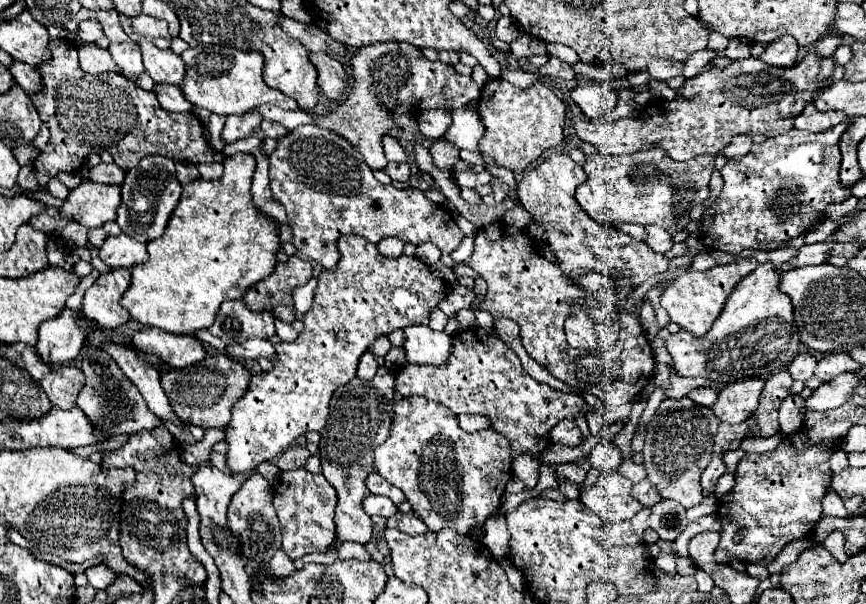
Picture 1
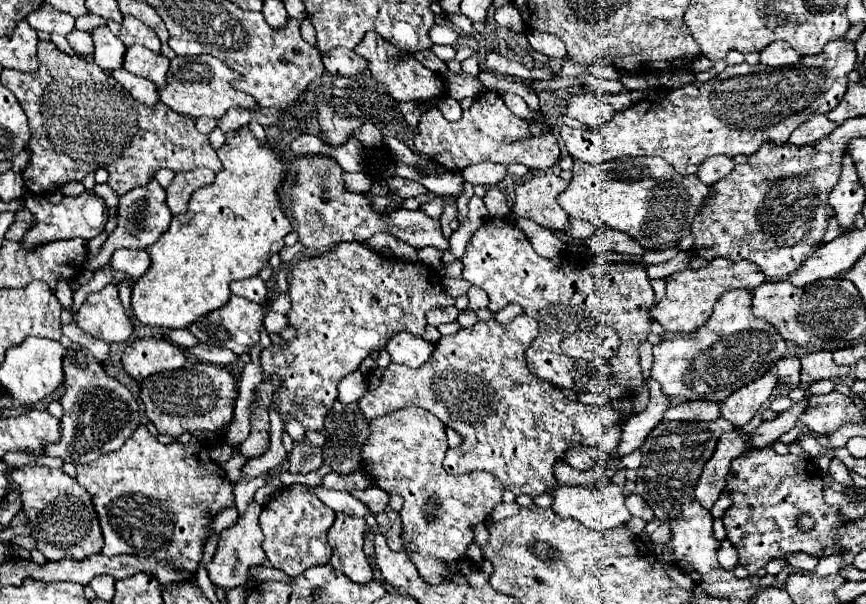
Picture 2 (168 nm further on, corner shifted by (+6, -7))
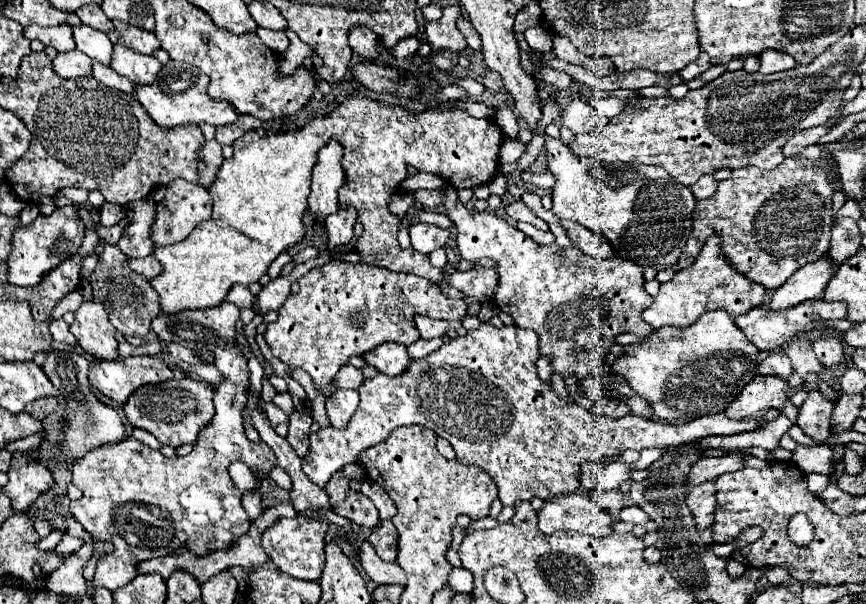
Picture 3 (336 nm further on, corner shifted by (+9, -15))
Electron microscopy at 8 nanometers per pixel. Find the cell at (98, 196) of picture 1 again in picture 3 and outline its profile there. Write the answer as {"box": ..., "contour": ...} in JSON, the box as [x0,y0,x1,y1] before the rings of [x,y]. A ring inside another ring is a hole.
{"box":[7,206,85,286],"contour":[[[71,206],[57,208],[51,216],[37,216],[33,224],[19,228],[13,234],[13,250],[7,258],[9,284],[15,284],[15,286],[39,284],[47,272],[51,272],[61,262],[77,254],[77,248],[81,246],[81,240],[83,240],[83,230],[85,230],[85,224],[79,220],[79,214]],[[79,224],[81,224],[81,230],[79,230]]]}

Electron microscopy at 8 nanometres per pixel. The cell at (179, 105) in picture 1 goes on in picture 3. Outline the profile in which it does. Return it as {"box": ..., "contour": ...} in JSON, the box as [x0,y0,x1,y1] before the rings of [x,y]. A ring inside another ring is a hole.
{"box":[91,60,135,94],"contour":[[[97,60],[93,62],[91,76],[93,76],[97,82],[101,82],[103,86],[107,86],[107,88],[115,88],[115,90],[121,90],[121,92],[125,92],[125,94],[133,94],[133,90],[135,90],[135,84],[133,84],[133,82],[129,82],[125,76],[117,74],[111,66],[101,64],[101,62],[97,62]]]}

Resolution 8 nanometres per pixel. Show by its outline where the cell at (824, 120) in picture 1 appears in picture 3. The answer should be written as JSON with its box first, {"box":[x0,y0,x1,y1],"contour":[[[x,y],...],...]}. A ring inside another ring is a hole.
{"box":[783,126,829,156],"contour":[[[815,126],[815,128],[809,128],[809,130],[801,130],[797,132],[785,146],[783,146],[783,156],[795,156],[799,154],[803,148],[811,146],[811,144],[817,144],[821,136],[825,136],[829,132],[827,126]]]}

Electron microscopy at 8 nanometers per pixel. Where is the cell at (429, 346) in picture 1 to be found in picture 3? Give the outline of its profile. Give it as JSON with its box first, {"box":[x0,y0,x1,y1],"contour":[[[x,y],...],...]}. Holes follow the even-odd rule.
{"box":[361,342,411,376],"contour":[[[395,342],[379,344],[371,352],[365,352],[365,356],[361,358],[387,376],[399,376],[401,372],[405,372],[405,366],[411,364],[411,356],[407,354],[405,346]]]}

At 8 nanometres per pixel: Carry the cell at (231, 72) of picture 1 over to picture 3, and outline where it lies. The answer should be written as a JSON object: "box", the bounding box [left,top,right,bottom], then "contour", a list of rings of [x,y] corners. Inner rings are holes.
{"box":[135,60,237,128],"contour":[[[171,60],[161,68],[153,84],[135,88],[135,98],[147,110],[149,118],[161,128],[175,128],[185,124],[211,124],[211,126],[233,124],[237,120],[237,114],[223,100],[219,102],[211,100],[207,96],[207,84],[209,76],[205,76],[199,68]]]}

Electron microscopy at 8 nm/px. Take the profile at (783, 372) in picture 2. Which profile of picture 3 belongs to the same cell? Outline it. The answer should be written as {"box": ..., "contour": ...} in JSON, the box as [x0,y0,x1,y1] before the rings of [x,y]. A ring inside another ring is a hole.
{"box":[757,354,793,378],"contour":[[[769,354],[765,360],[761,360],[761,364],[757,366],[759,374],[773,374],[773,376],[781,376],[781,378],[789,378],[789,372],[793,372],[789,358],[785,354]]]}

